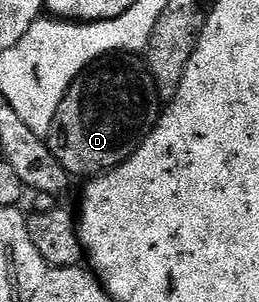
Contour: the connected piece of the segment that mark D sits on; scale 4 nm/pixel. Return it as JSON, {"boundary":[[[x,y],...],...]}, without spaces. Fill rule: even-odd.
{"boundary":[[[112,54],[95,61],[69,86],[45,139],[68,176],[94,178],[129,159],[160,115],[161,97],[146,63],[135,54]]]}

